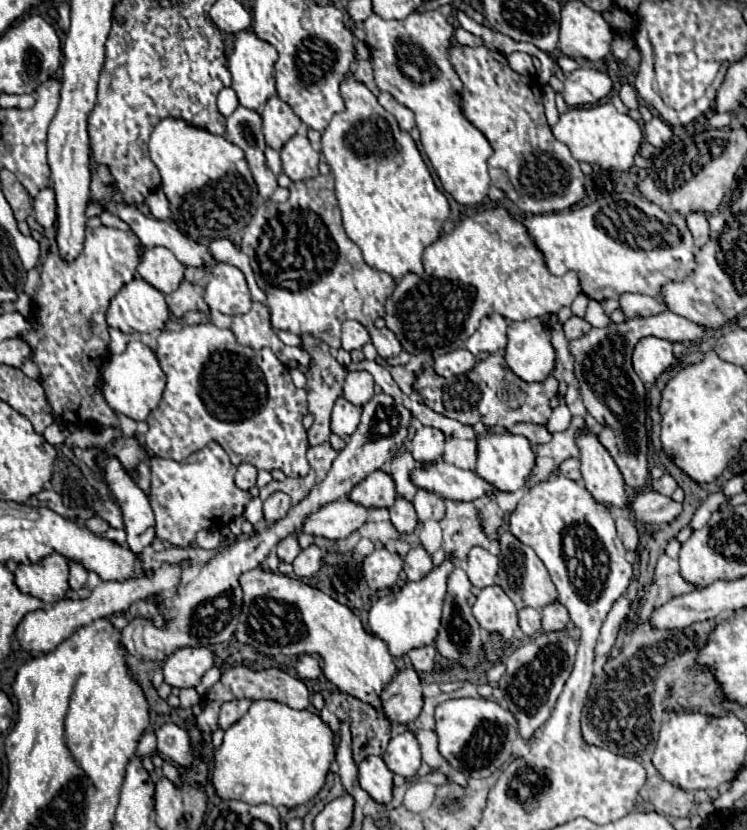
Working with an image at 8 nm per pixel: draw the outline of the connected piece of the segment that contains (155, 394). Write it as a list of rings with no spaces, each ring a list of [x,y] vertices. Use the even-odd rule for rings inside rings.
[[[131,340],[123,354],[111,354],[101,366],[101,392],[107,404],[133,420],[145,420],[147,414],[159,404],[165,388],[165,374],[149,346],[139,340]]]

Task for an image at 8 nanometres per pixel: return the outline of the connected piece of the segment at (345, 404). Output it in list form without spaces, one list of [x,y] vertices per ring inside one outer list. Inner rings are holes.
[[[343,396],[337,398],[333,412],[331,412],[331,432],[341,438],[351,436],[355,432],[355,428],[359,426],[359,416],[361,416],[359,406],[353,406]]]

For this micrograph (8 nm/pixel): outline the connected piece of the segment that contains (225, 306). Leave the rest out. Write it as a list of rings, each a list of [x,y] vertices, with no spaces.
[[[217,262],[209,272],[205,302],[221,314],[245,314],[251,308],[251,294],[243,272],[231,264]]]

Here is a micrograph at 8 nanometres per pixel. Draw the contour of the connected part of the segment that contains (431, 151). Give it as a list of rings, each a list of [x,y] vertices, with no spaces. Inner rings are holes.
[[[441,6],[437,10],[413,12],[405,20],[383,20],[377,14],[371,14],[363,22],[363,30],[367,34],[367,46],[371,52],[375,86],[381,92],[389,92],[399,104],[407,106],[415,114],[423,150],[435,168],[445,192],[463,206],[475,206],[487,196],[491,184],[487,160],[493,154],[493,148],[483,132],[479,132],[463,116],[461,110],[463,84],[449,60],[451,38],[455,32],[455,28],[447,22],[449,10],[449,6]],[[409,42],[411,52],[407,54],[407,60],[417,64],[419,78],[405,76],[401,68],[405,58],[399,56],[399,48]]]

